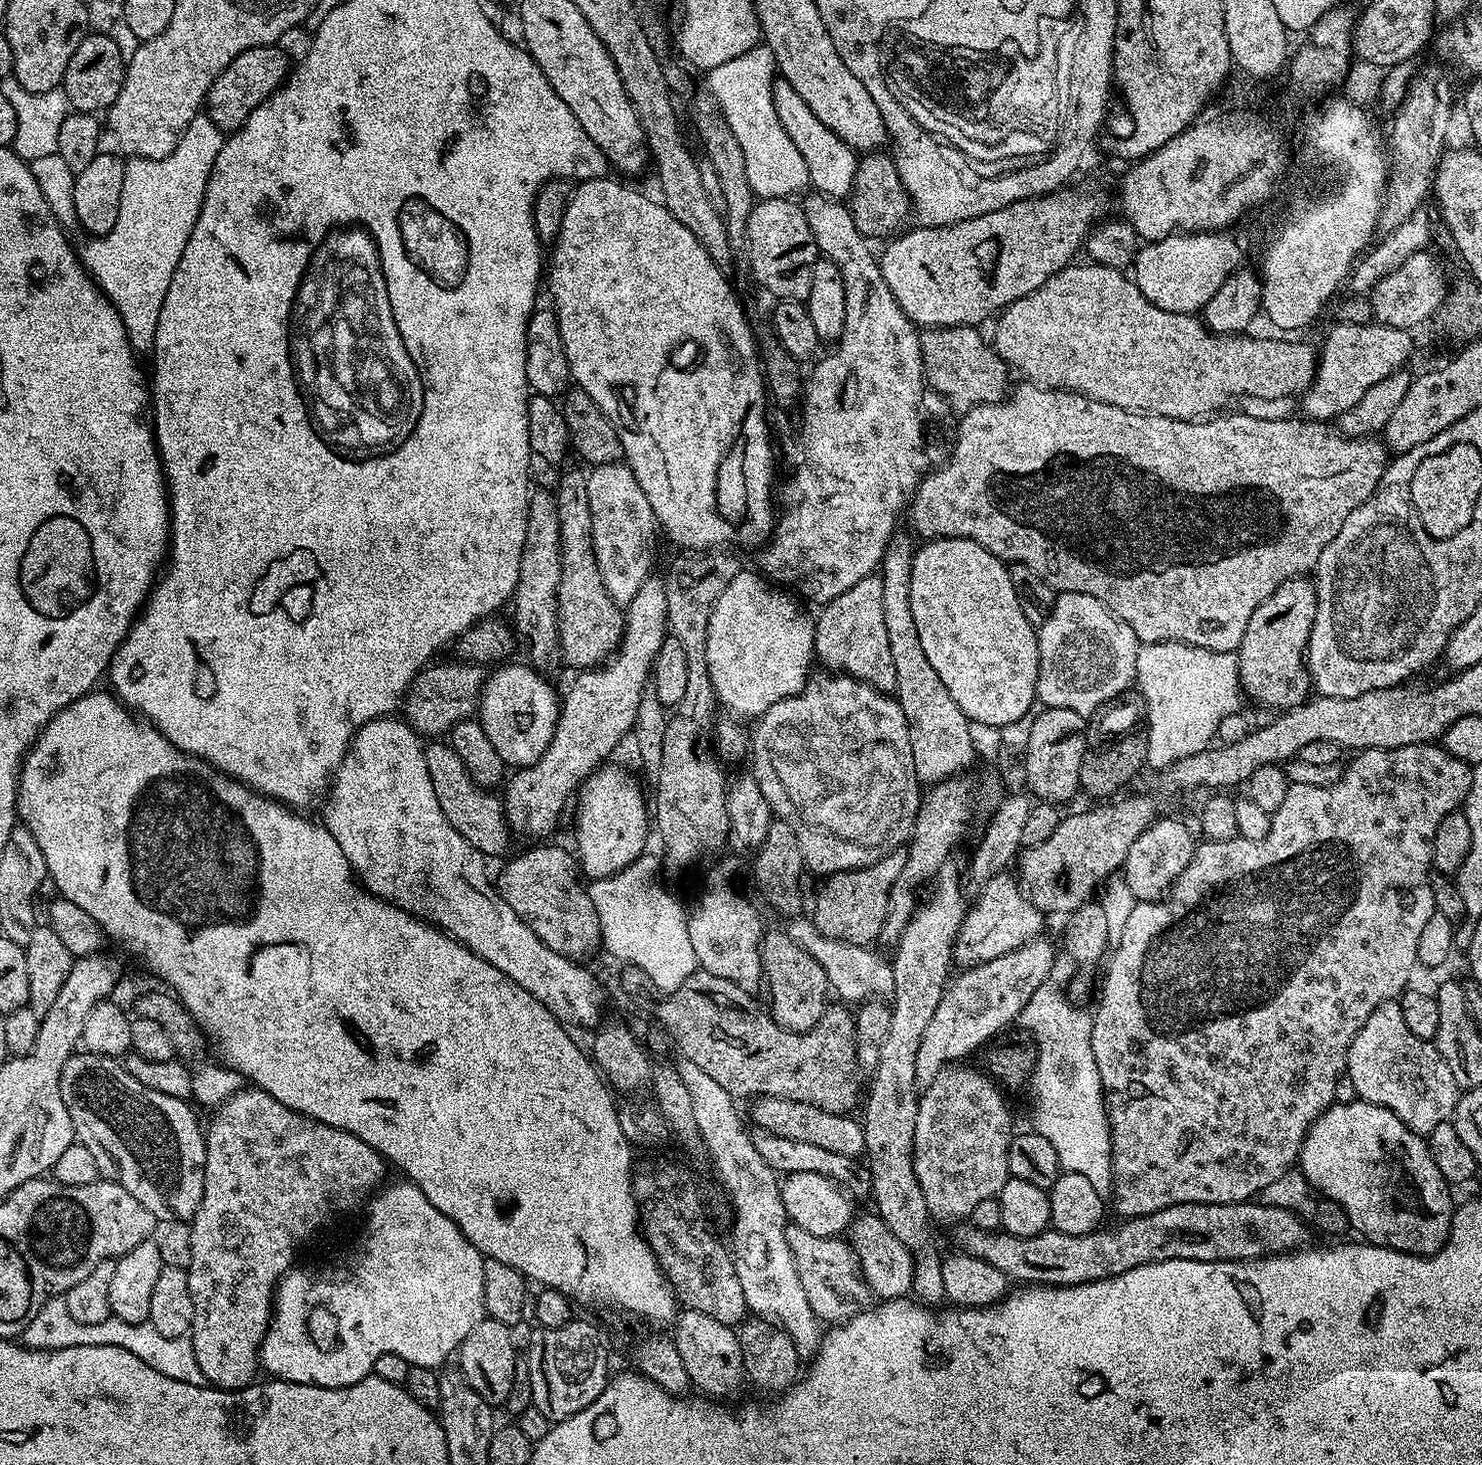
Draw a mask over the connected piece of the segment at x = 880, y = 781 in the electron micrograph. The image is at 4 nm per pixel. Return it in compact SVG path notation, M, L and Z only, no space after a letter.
M823 674L817 678L809 679L804 689L796 696L774 702L764 714L755 721L756 729L750 732L750 771L752 777L758 782L758 790L762 790L766 802L772 808L775 819L785 820L798 834L798 846L802 846L804 855L804 867L809 873L824 872L853 872L855 868L865 868L882 858L886 854L903 849L912 839L912 828L916 825L916 815L920 809L922 799L922 785L914 770L914 758L910 750L910 734L906 714L902 714L902 706L899 700L889 693L880 692L874 686L866 682L856 680L852 676L843 674Z

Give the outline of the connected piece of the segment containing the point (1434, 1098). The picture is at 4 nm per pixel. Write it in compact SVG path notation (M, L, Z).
M1396 1000L1382 1002L1366 1018L1362 1030L1348 1047L1346 1076L1353 1080L1359 1099L1386 1106L1410 1130L1427 1134L1455 1113L1458 1089L1450 1066L1438 1054L1435 1043L1410 1034Z

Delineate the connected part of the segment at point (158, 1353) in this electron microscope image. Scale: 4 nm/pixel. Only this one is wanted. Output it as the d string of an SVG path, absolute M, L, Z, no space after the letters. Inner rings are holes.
M50 1296L42 1306L42 1310L34 1314L34 1322L30 1322L22 1334L22 1343L25 1348L38 1350L54 1350L70 1346L122 1346L122 1350L130 1350L130 1354L142 1358L146 1366L158 1370L158 1374L166 1374L166 1378L191 1384L205 1383L202 1369L198 1366L198 1358L194 1356L194 1346L188 1336L165 1338L163 1334L158 1334L158 1330L154 1330L150 1322L131 1324L115 1318L98 1322L98 1326L79 1324L74 1322L63 1296Z

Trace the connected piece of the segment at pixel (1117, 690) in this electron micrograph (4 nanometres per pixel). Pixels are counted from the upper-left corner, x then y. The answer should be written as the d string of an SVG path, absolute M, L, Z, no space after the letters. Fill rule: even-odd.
M1062 592L1055 597L1050 611L1045 616L1048 617L1045 618L1044 625L1039 625L1038 628L1040 665L1036 687L1036 699L1044 708L1074 710L1087 717L1103 709L1109 702L1123 697L1123 692L1128 687L1133 687L1141 643L1137 640L1134 630L1130 630L1130 626L1119 620L1103 602L1098 598L1090 598L1090 594Z

